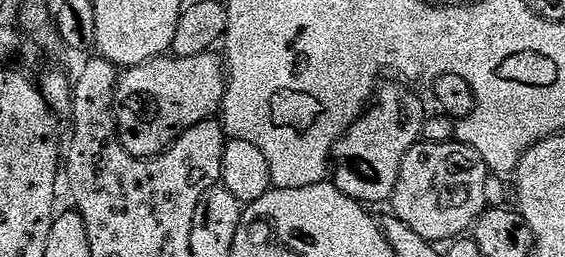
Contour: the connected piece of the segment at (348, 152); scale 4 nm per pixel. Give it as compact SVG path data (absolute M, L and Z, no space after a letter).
M398 81L386 82L377 88L376 101L371 102L361 117L338 138L332 152L334 186L340 189L340 193L363 205L382 203L385 199L387 202L393 196L400 177L400 165L408 149L422 139L428 118L428 110L414 92L417 90Z

